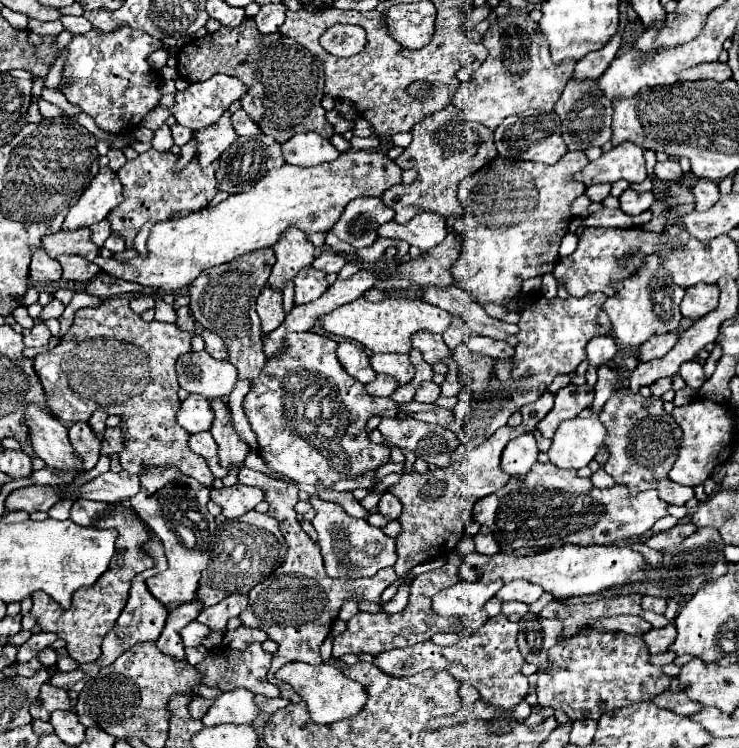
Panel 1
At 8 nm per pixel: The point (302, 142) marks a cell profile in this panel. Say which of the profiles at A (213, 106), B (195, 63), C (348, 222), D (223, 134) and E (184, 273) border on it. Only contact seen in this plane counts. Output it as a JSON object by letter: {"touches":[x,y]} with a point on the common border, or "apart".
{"A":"apart","B":{"touches":[306,130]},"C":"apart","D":"apart","E":{"touches":[311,166]}}

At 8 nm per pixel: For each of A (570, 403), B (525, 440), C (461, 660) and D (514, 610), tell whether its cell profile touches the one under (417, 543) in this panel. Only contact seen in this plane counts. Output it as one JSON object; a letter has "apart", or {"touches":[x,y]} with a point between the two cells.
{"A":{"touches":[547,413]},"B":{"touches":[504,450]},"C":"apart","D":"apart"}

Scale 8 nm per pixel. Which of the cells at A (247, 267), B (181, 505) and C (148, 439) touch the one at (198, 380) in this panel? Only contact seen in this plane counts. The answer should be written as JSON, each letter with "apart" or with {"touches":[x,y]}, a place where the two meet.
{"A":{"touches":[234,367]},"B":"apart","C":{"touches":[176,370]}}

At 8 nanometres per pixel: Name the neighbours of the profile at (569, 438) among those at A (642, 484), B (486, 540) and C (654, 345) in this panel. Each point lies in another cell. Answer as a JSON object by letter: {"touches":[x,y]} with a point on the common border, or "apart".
{"A":{"touches":[605,428]},"B":"apart","C":"apart"}

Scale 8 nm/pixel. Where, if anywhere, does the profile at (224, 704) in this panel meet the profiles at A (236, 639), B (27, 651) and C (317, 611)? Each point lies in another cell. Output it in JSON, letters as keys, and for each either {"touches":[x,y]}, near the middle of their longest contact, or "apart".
{"A":"apart","B":"apart","C":"apart"}

